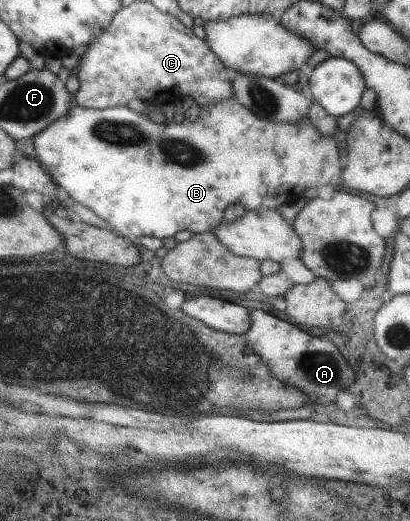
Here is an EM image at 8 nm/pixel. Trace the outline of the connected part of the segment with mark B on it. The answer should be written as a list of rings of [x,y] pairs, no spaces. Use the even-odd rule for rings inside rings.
[[[233,96],[216,100],[211,104],[199,106],[199,115],[195,121],[189,122],[185,118],[181,123],[152,122],[144,112],[135,112],[126,106],[113,106],[111,108],[89,109],[72,104],[63,117],[57,118],[43,130],[34,134],[29,140],[33,143],[37,160],[45,172],[48,172],[62,192],[63,196],[73,198],[97,217],[102,218],[109,224],[117,235],[128,239],[138,236],[152,236],[153,238],[169,238],[179,230],[188,230],[192,233],[212,232],[215,225],[218,225],[223,218],[223,212],[229,204],[243,204],[245,212],[257,210],[258,208],[269,208],[279,212],[279,207],[285,203],[293,203],[297,198],[307,198],[306,188],[313,188],[319,184],[328,184],[331,178],[340,178],[343,170],[343,153],[337,147],[337,142],[331,135],[322,137],[319,131],[309,123],[307,116],[300,118],[298,122],[277,122],[272,123],[255,116],[248,108],[241,106]]]

